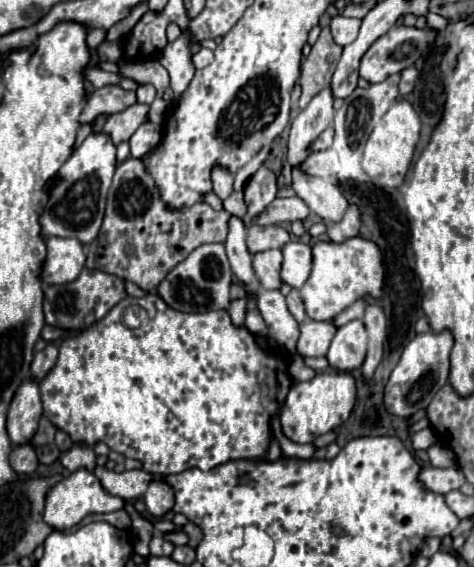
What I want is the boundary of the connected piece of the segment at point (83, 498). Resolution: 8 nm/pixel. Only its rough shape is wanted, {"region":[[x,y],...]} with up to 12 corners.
{"region":[[78,469],[56,483],[44,521],[58,531],[90,513],[124,509],[94,473]]}

